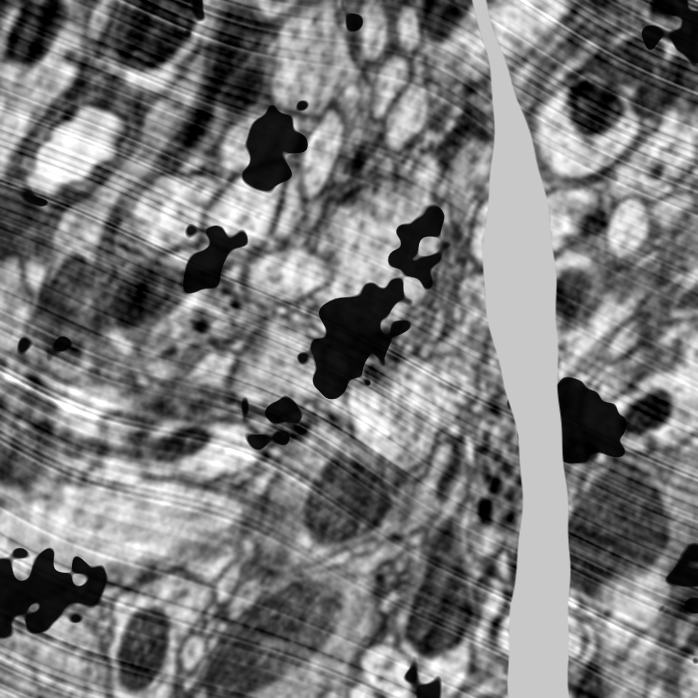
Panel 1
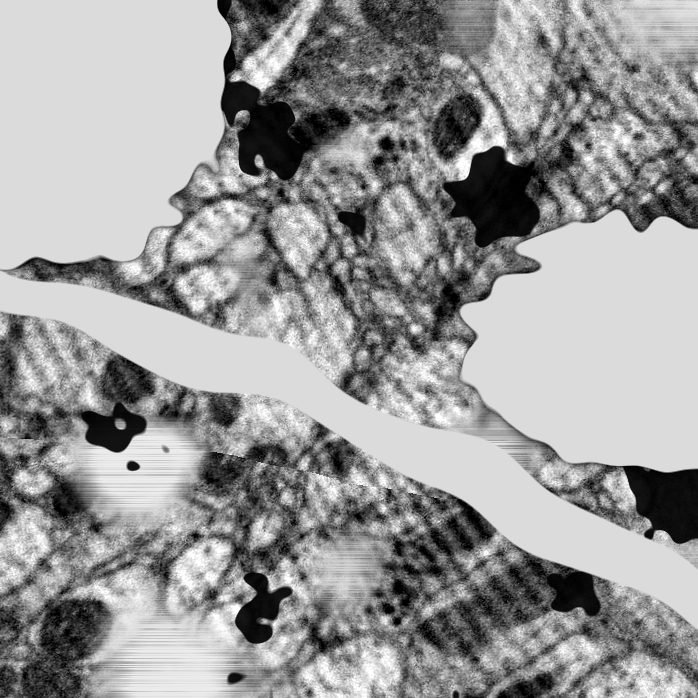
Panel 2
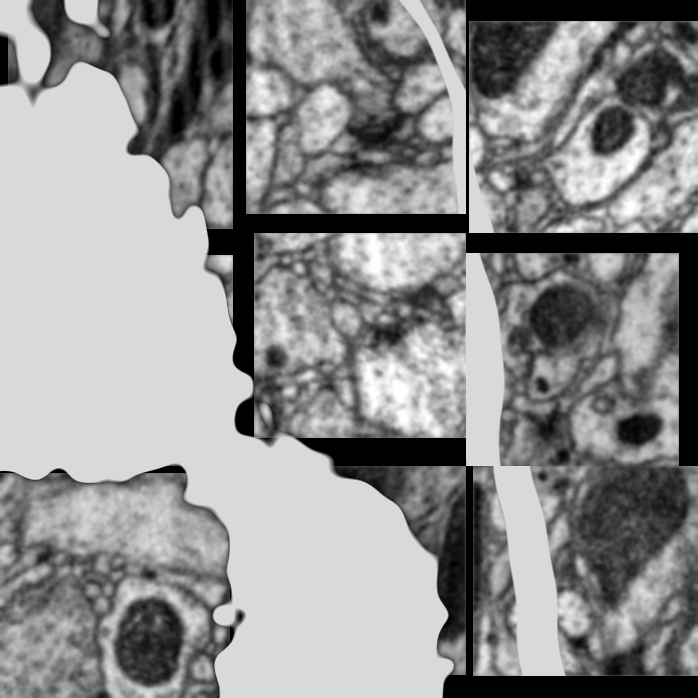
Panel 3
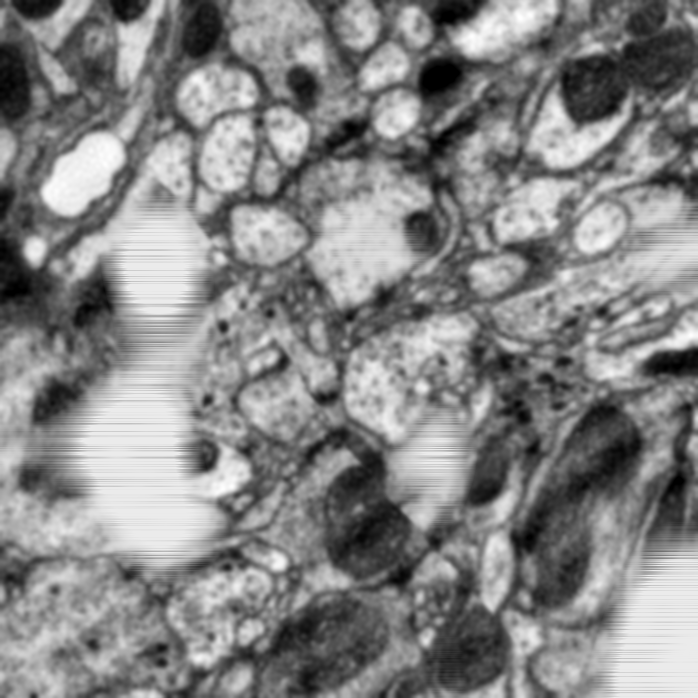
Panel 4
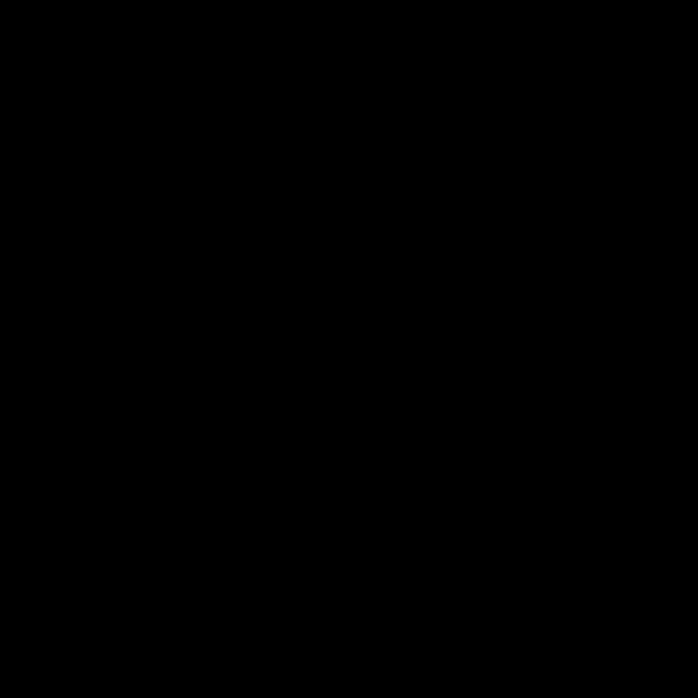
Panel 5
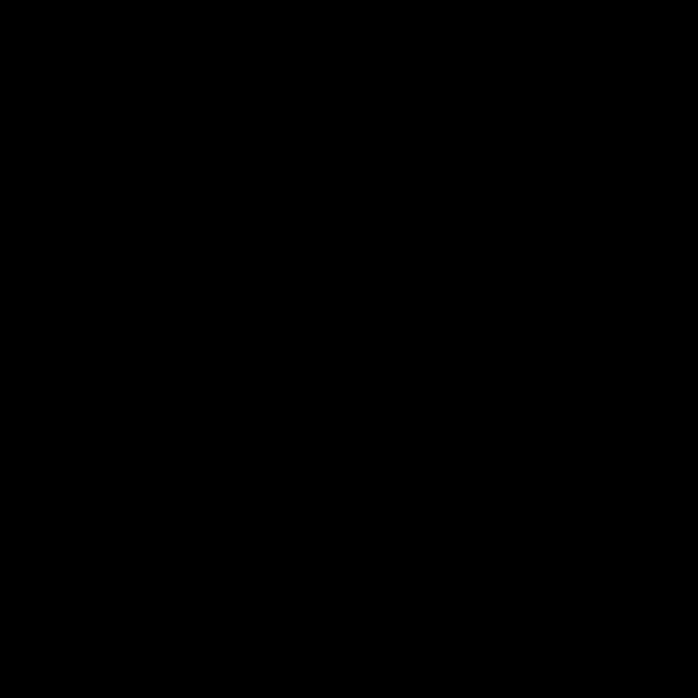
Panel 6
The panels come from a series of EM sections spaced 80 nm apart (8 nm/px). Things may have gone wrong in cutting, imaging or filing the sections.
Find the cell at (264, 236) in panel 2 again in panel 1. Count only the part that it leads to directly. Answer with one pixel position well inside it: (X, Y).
(294, 209)

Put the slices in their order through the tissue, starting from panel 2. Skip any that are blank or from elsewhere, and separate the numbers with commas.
2, 4, 1, 3

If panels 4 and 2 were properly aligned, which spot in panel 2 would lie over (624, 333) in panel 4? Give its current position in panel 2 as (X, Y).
(346, 657)

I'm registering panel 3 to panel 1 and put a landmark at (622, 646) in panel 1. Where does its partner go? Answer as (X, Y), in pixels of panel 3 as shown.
(635, 617)

